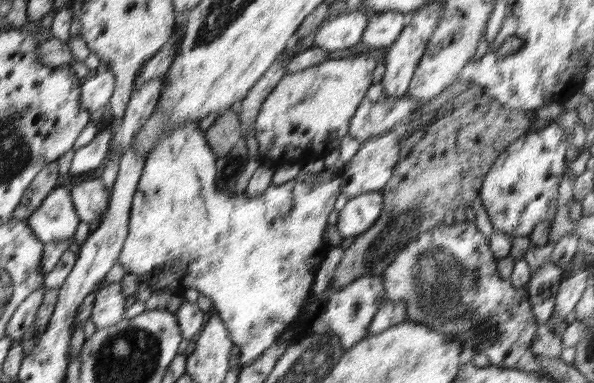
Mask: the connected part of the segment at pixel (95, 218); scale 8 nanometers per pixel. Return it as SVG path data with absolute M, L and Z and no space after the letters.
M101 178L82 180L81 183L71 187L70 193L81 220L96 225L108 210L111 193L106 190Z

